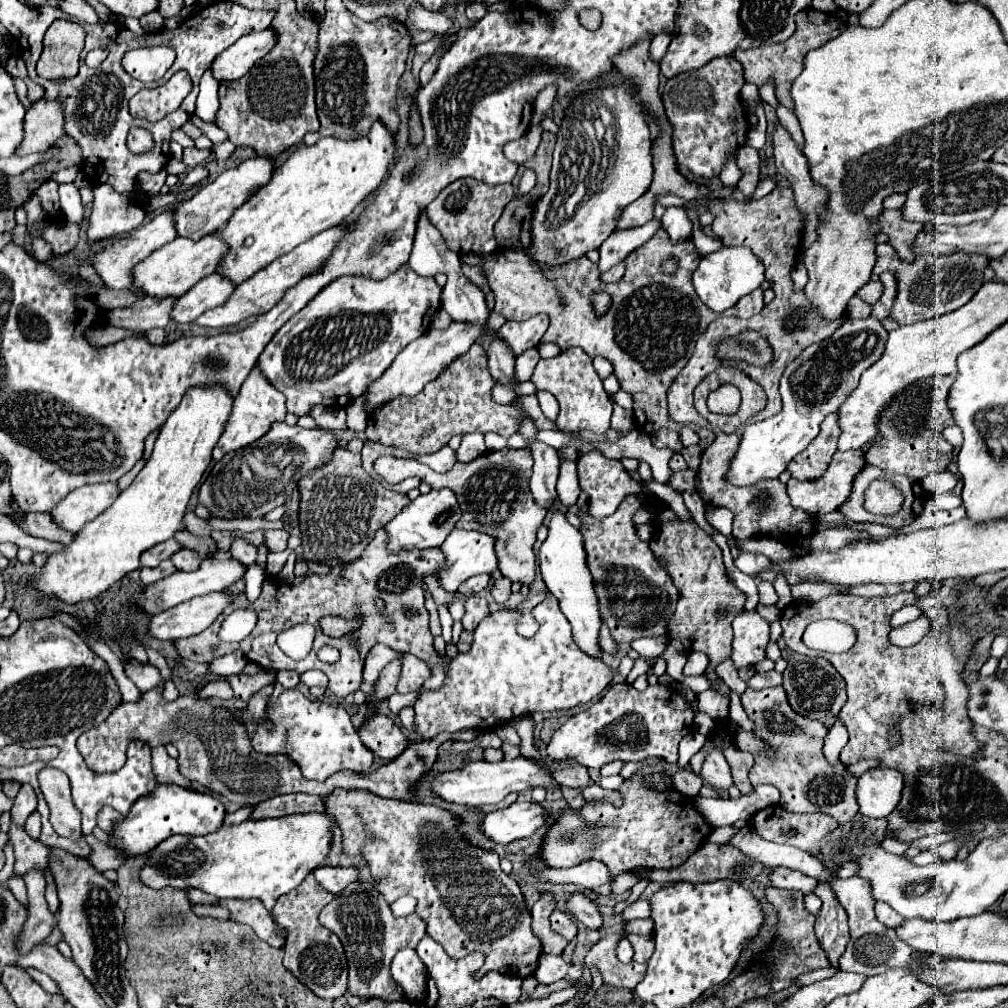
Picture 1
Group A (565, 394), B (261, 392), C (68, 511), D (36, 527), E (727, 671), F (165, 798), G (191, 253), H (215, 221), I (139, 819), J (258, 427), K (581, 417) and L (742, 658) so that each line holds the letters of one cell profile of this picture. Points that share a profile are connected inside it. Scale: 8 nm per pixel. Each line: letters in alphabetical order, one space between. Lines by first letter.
A K
B J
C
D
E
F I
G
H
L

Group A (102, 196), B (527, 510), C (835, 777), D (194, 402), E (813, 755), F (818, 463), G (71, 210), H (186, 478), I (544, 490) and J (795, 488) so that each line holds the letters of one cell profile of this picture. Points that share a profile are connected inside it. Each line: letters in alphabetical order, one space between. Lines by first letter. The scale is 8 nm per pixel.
A
B
C E
D H
F
G
I
J

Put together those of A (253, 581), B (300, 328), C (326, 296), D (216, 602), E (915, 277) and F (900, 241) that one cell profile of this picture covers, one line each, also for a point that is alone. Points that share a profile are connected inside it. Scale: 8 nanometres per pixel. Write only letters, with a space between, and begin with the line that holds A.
A
B C
D
E
F

